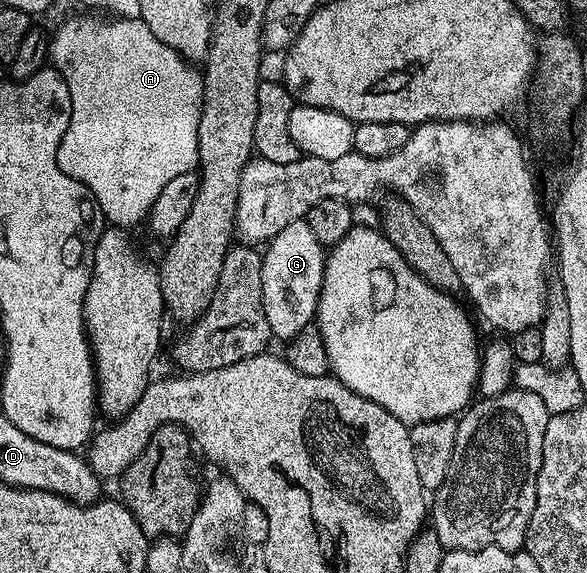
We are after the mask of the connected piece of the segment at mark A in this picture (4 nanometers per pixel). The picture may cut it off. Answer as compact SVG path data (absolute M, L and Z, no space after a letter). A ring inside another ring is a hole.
M68 17L53 32L50 37L50 61L51 64L62 75L66 87L70 91L70 103L72 104L72 114L70 123L66 127L66 135L62 135L62 143L58 143L58 167L70 179L82 183L92 193L92 198L98 203L98 207L104 213L104 220L109 226L125 231L131 230L131 225L136 225L147 218L148 212L152 209L154 199L158 199L162 187L170 183L170 179L175 179L183 173L193 172L197 168L200 160L198 151L198 119L200 118L200 104L204 101L204 82L201 74L196 73L191 64L185 61L179 53L175 53L146 23L139 19L110 19L112 21L99 21L96 17Z

